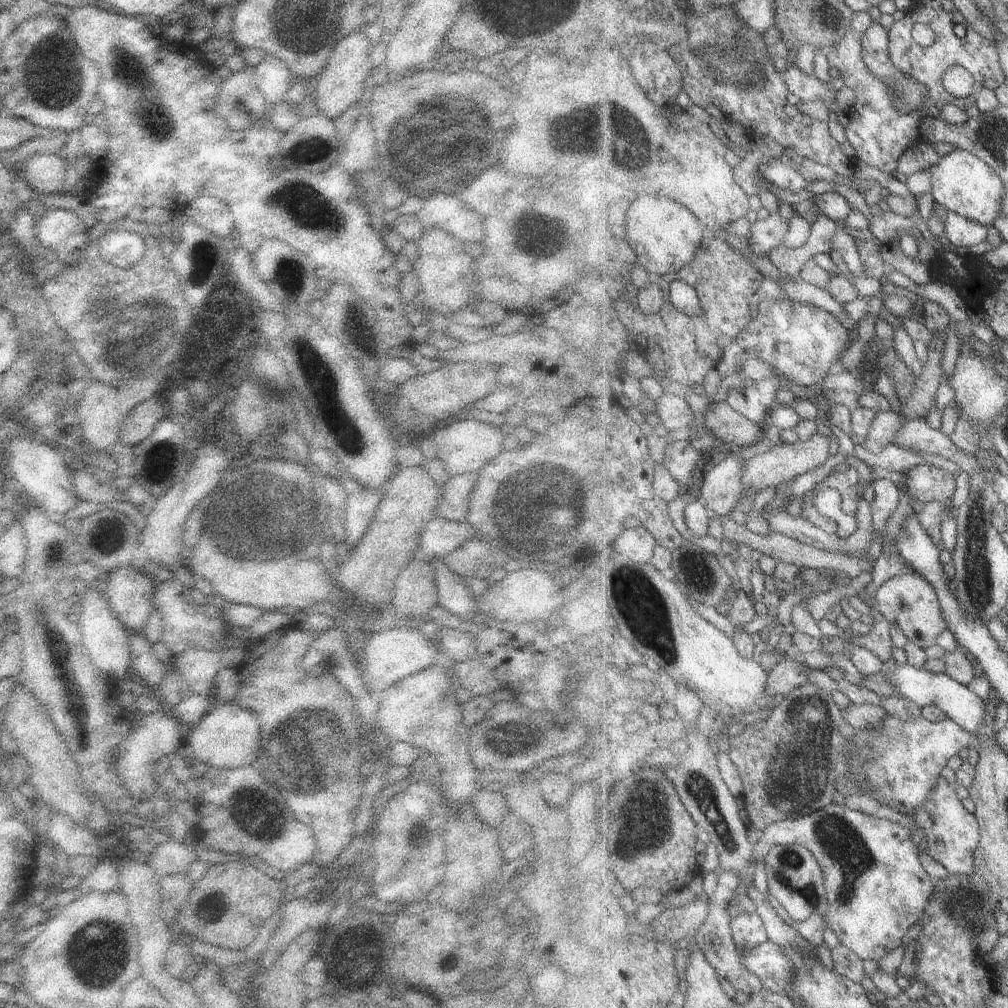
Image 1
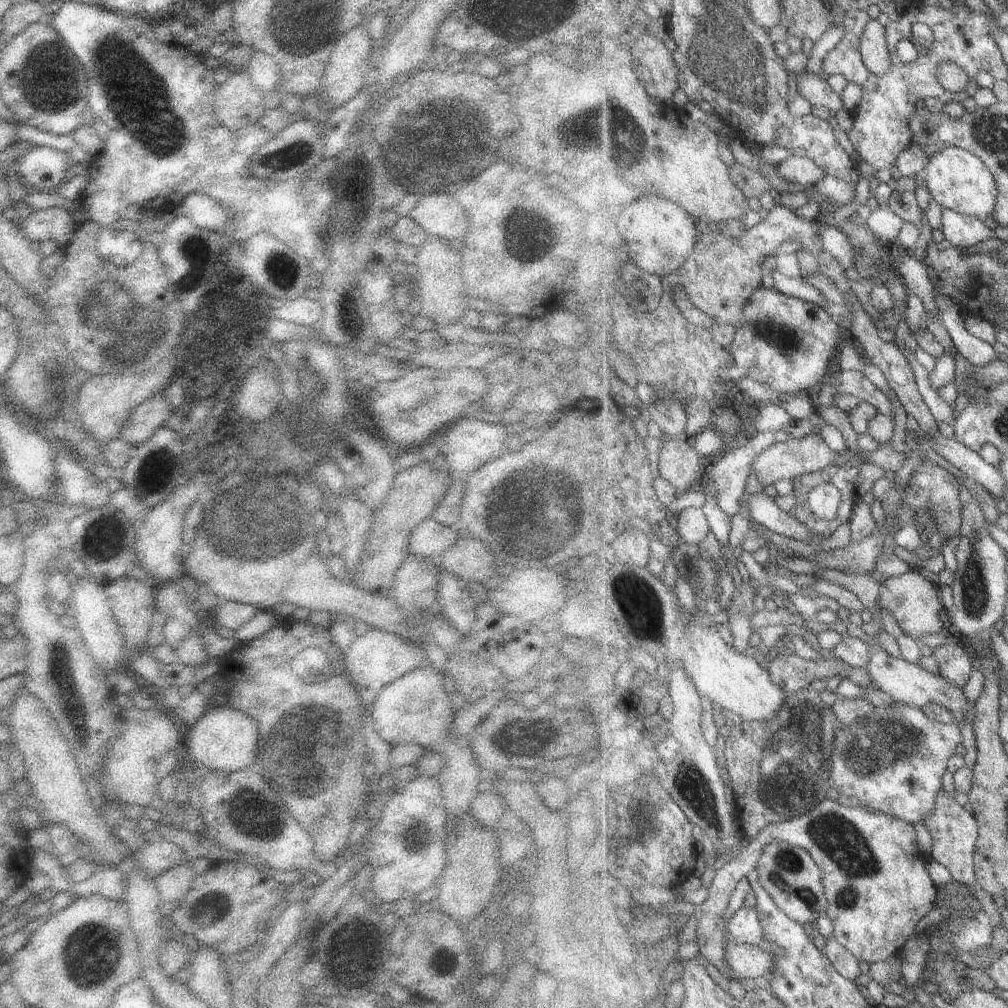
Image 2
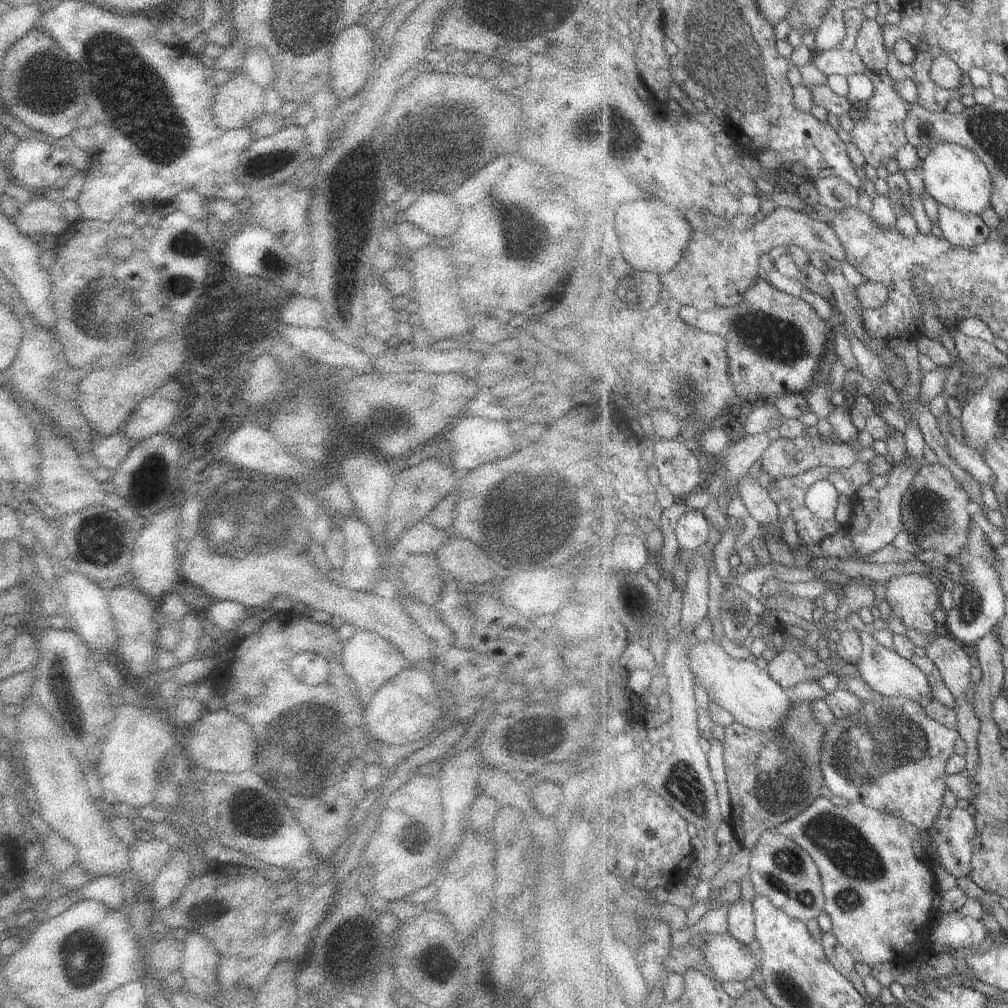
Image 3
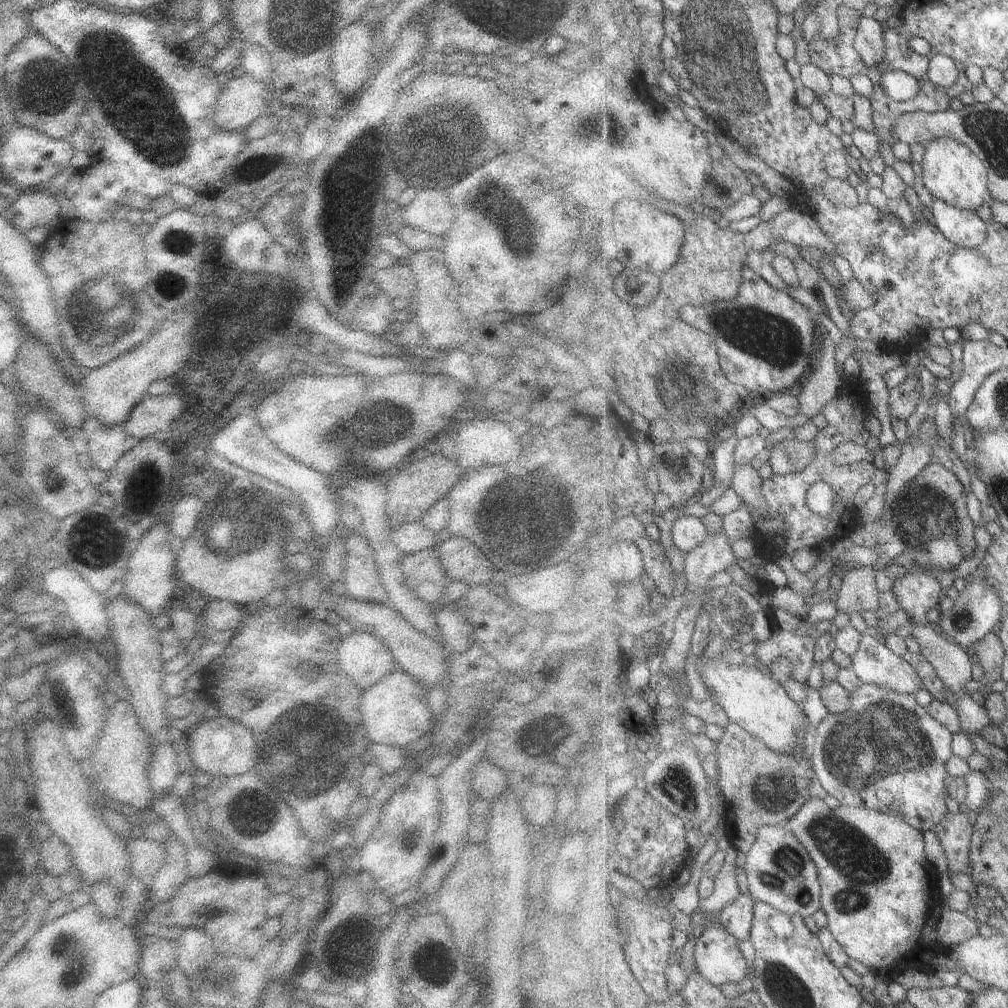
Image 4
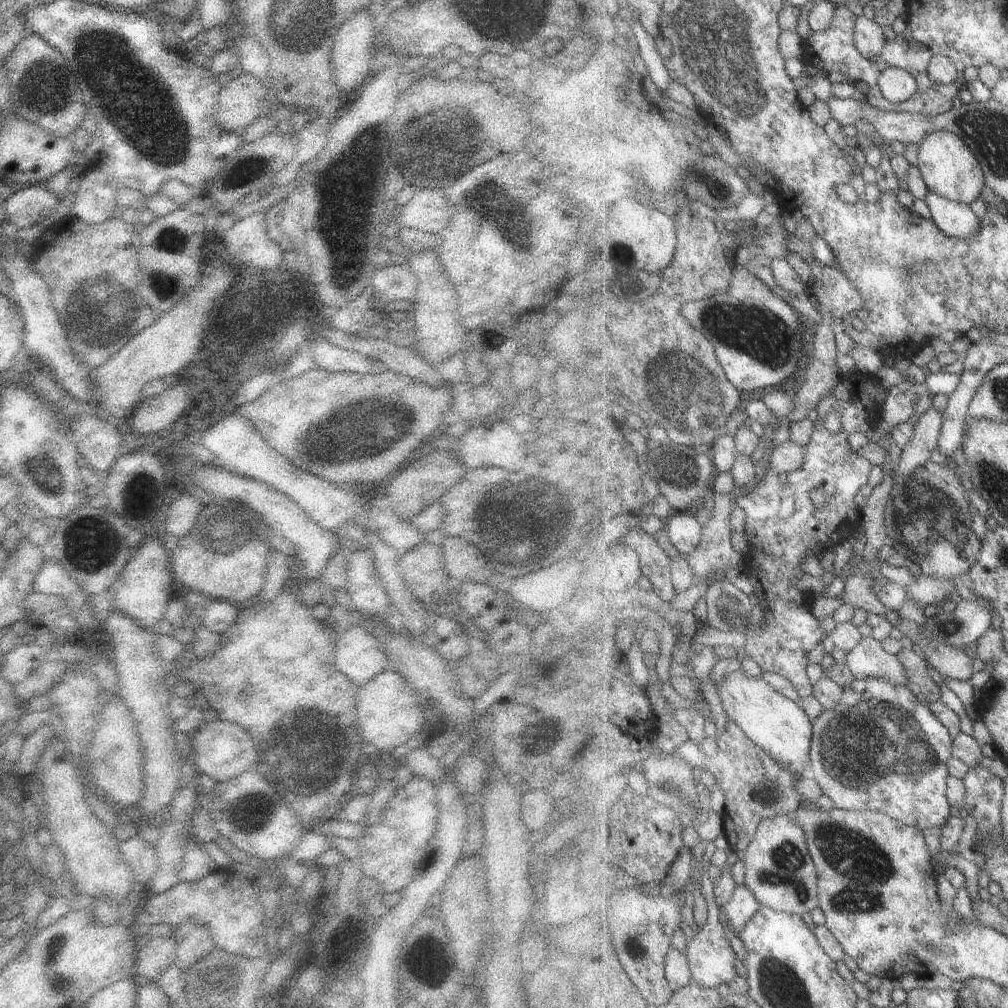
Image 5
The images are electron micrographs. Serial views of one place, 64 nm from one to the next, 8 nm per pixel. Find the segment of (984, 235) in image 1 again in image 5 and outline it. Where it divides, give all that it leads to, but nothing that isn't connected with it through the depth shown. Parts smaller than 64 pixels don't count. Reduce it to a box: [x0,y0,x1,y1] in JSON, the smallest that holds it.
[924,190,981,238]

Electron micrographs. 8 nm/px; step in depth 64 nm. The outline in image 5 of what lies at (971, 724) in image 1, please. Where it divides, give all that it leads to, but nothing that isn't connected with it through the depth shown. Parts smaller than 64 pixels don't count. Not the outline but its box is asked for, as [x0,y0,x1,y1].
[844,638,909,686]

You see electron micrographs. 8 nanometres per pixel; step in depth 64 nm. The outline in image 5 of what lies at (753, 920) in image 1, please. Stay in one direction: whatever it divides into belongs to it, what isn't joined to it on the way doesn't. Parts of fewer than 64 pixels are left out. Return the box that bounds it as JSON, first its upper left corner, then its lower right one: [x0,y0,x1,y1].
[721,884,760,932]

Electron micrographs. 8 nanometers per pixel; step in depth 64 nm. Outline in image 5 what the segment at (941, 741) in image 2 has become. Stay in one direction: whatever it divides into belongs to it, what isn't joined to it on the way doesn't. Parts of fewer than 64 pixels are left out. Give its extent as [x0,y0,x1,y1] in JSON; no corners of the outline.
[804,678,953,828]

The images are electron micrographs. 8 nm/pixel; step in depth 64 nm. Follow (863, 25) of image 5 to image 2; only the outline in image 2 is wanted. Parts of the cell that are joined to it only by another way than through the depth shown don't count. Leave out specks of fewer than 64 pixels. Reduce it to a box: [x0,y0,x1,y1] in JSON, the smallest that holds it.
[861,19,893,75]

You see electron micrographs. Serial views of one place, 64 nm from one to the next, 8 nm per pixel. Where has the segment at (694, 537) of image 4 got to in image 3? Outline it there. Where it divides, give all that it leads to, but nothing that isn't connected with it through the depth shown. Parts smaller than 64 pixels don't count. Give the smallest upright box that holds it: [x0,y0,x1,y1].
[674,509,714,552]

